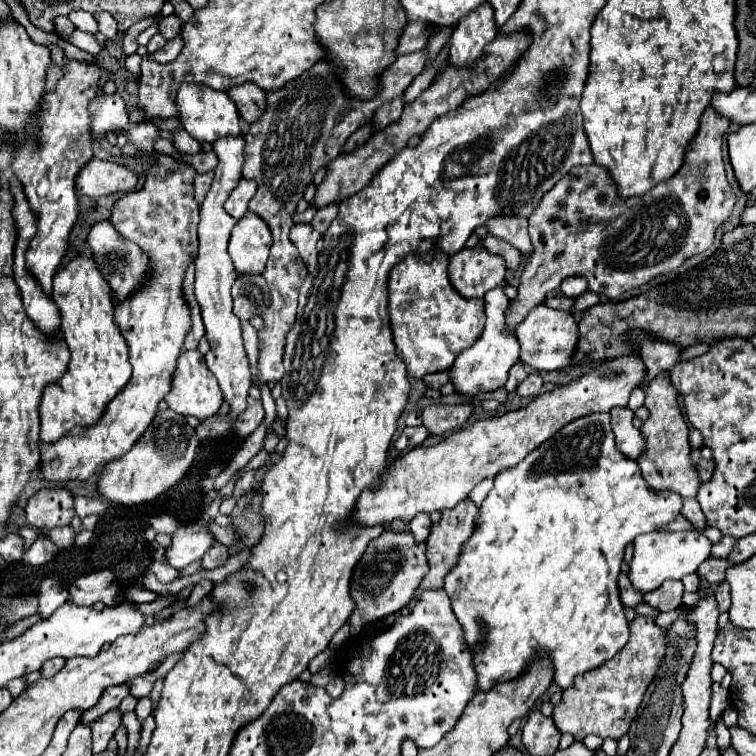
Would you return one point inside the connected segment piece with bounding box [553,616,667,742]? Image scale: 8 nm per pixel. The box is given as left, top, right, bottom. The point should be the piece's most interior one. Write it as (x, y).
(603, 701)

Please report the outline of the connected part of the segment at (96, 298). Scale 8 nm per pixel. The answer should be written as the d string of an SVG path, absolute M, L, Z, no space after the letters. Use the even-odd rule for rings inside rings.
M79 254L55 272L53 302L61 312L61 332L69 344L71 360L67 372L43 390L43 400L39 404L43 442L55 442L57 436L65 436L79 426L95 424L103 416L107 404L131 378L127 342L119 328L115 328L111 288L91 256Z

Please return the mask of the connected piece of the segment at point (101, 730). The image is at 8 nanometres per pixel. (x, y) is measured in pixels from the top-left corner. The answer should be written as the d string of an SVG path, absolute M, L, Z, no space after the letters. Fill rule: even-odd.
M111 710L107 714L103 714L99 720L95 720L95 724L91 724L91 740L93 740L93 754L99 754L107 748L109 740L113 738L115 730L121 724L121 712L119 710Z

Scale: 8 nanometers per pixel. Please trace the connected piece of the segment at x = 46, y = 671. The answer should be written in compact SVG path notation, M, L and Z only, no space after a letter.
M47 660L47 664L43 664L43 668L41 668L41 676L43 676L43 678L51 678L51 676L55 676L63 666L65 666L65 660Z

